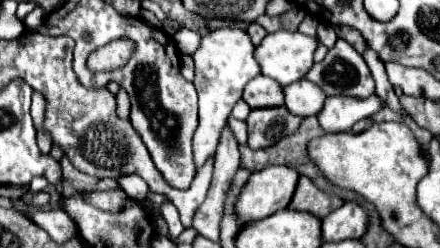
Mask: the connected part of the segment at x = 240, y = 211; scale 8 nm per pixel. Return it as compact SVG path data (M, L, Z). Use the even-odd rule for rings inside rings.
M272 165L252 173L234 203L238 225L246 225L286 209L296 189L296 181L298 173L292 167Z

